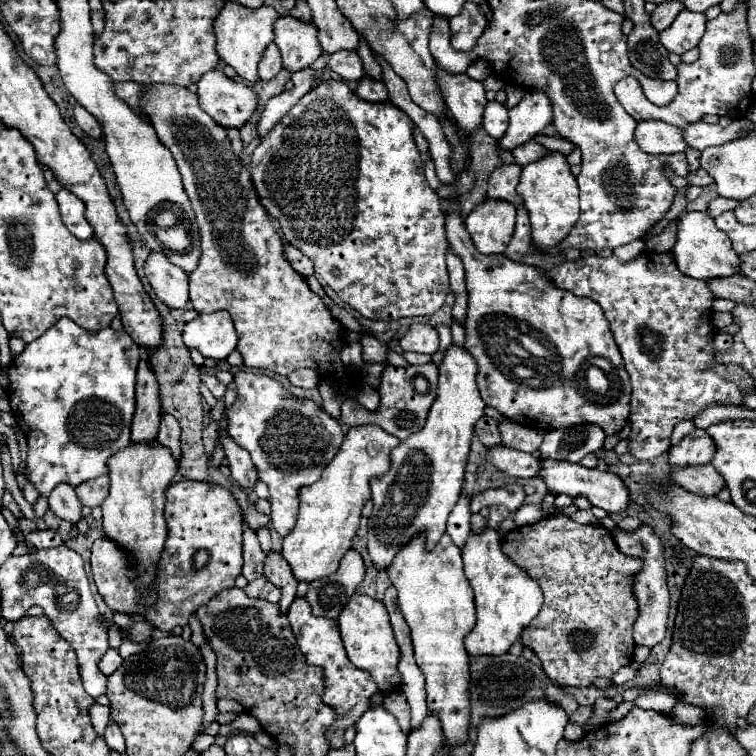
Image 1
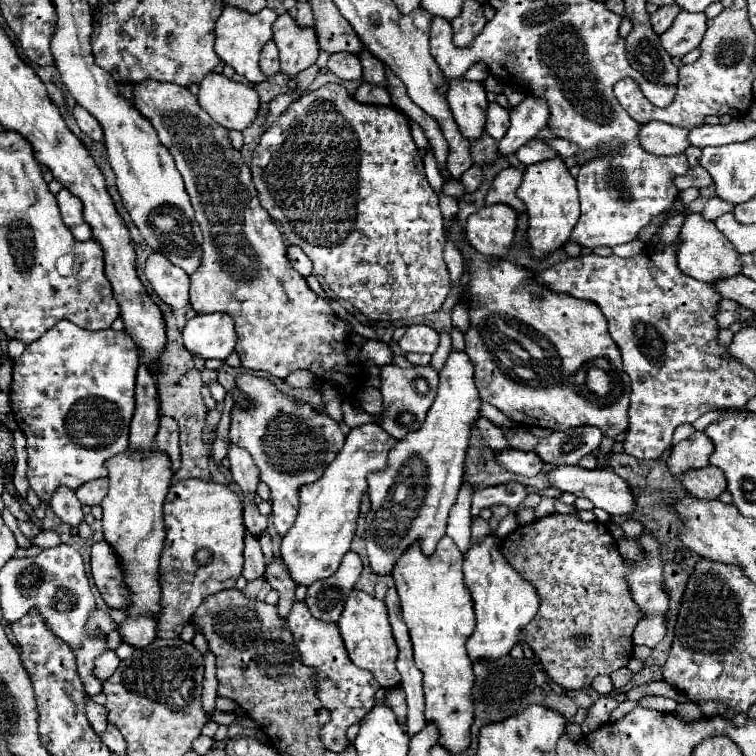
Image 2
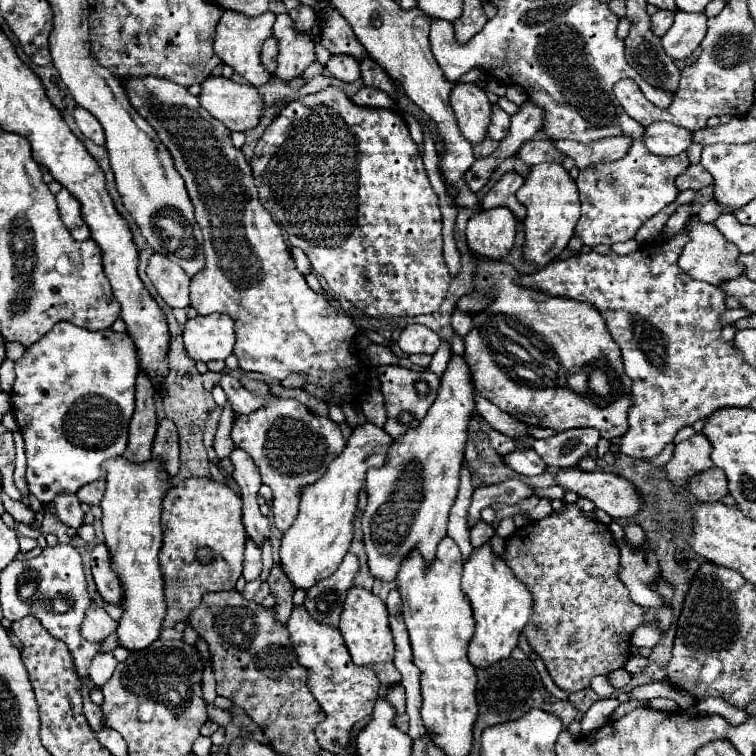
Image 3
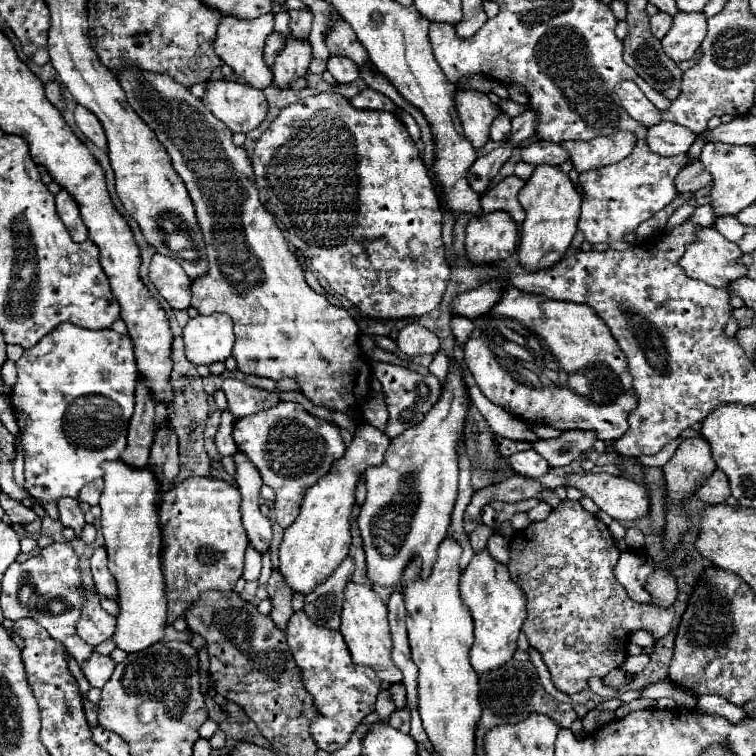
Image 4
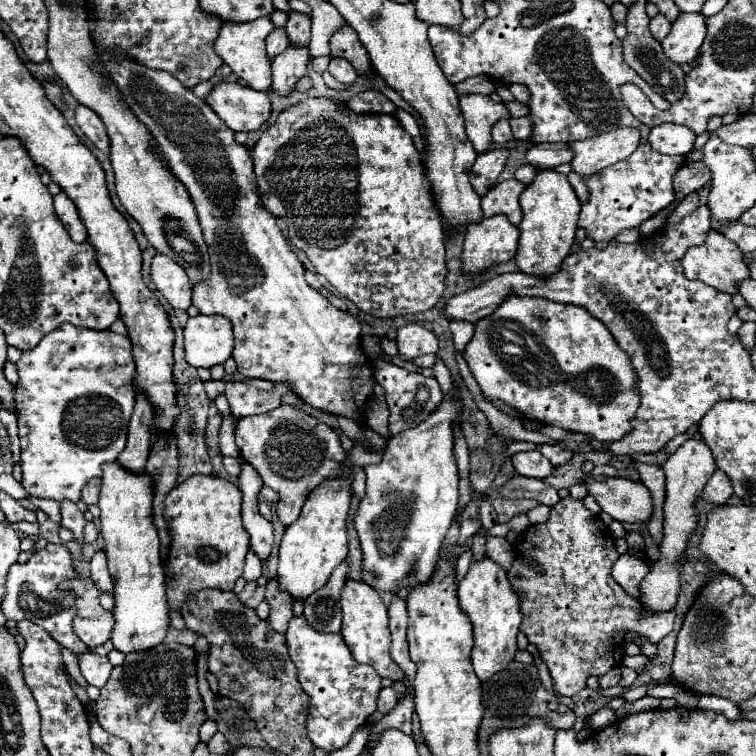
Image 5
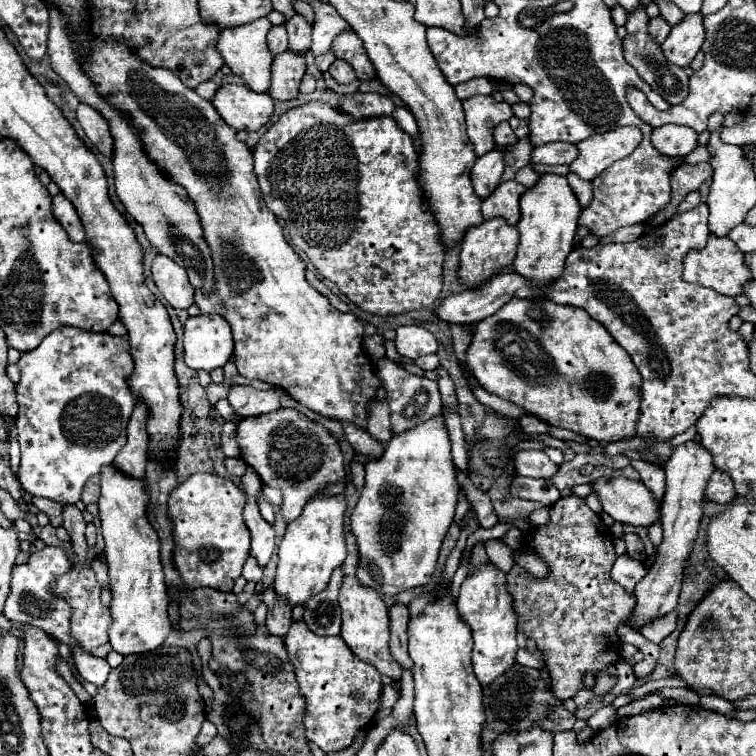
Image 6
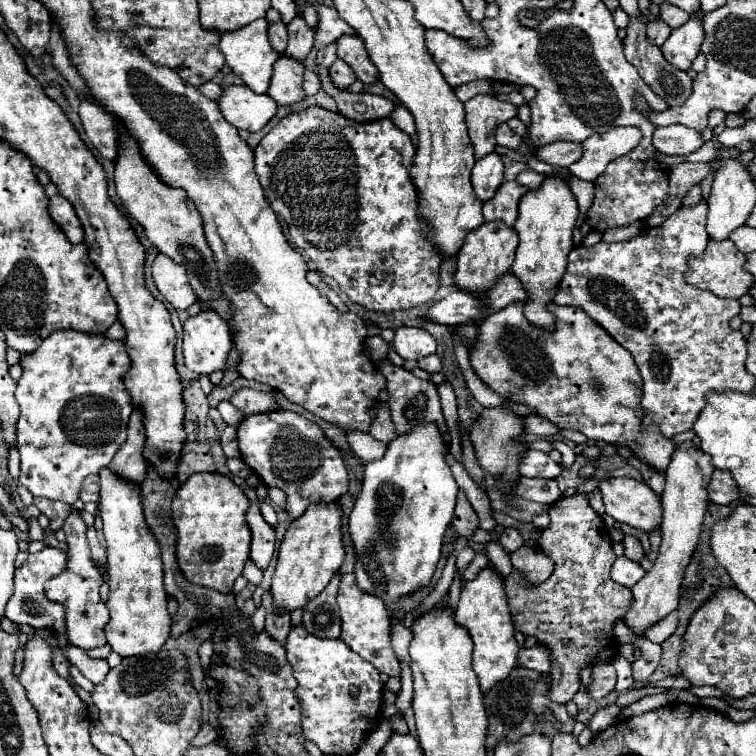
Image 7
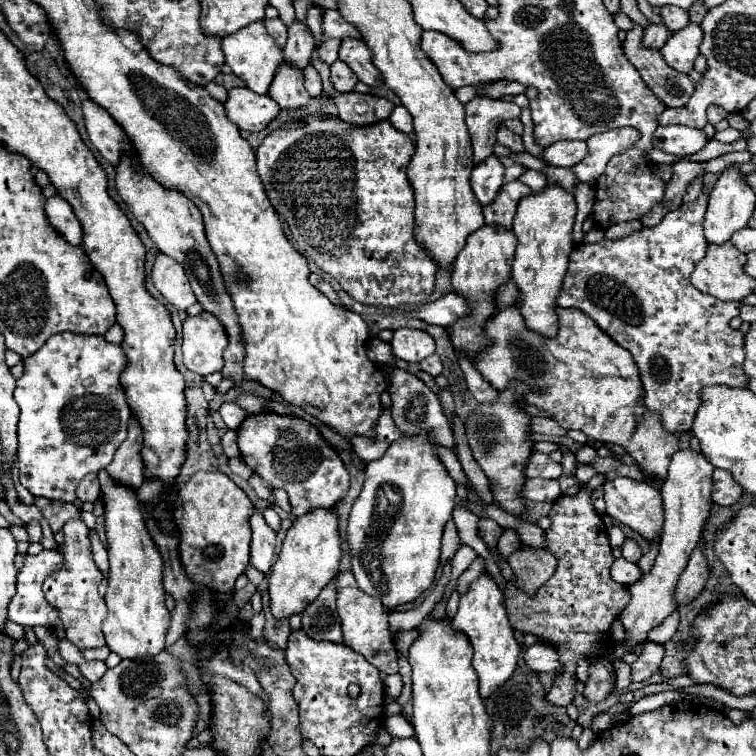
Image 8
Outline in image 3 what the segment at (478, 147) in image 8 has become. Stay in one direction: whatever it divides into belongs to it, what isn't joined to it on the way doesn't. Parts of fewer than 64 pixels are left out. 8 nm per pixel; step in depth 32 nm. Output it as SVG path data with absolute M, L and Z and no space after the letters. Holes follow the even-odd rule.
M454 82L450 104L452 104L452 110L456 114L456 120L464 138L472 140L472 144L482 142L486 136L488 110L490 110L486 92L478 88L476 84Z

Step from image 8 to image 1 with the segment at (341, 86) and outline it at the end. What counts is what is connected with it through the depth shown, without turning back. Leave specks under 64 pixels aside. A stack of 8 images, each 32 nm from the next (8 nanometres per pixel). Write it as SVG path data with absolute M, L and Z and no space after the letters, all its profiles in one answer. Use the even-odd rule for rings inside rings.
M338 50L330 56L328 66L344 80L360 80L364 76L364 66L356 50Z

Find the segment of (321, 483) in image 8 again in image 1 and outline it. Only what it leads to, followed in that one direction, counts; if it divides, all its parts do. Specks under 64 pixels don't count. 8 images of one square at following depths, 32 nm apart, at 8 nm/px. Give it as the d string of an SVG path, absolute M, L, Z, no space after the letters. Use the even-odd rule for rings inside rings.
M236 372L234 380L238 384L238 398L228 408L228 434L236 440L238 446L250 452L252 462L258 470L258 478L268 484L268 502L272 506L272 526L280 534L280 538L286 538L292 528L296 526L298 518L298 498L300 490L304 486L314 484L326 464L334 458L342 444L342 428L336 418L324 412L322 406L318 406L314 400L300 400L290 394L278 380L266 376L266 374L254 374L254 372Z

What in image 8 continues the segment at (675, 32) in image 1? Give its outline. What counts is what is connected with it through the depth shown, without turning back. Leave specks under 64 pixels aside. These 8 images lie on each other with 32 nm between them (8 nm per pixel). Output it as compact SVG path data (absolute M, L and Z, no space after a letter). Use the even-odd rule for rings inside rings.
M690 22L688 26L684 26L682 30L676 30L676 34L672 34L668 38L668 42L662 46L662 56L664 60L676 68L678 72L688 74L694 66L696 56L700 54L700 42L702 42L702 28L696 22Z

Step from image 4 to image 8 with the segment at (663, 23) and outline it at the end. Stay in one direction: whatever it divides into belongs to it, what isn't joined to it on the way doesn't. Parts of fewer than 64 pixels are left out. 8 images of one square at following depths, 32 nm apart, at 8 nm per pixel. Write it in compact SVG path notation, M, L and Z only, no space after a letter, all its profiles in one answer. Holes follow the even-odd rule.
M650 24L648 28L646 28L646 32L644 32L644 44L646 46L652 46L652 48L662 48L664 46L664 42L668 40L668 36L670 36L670 30L668 30L668 26L664 26L664 24Z

